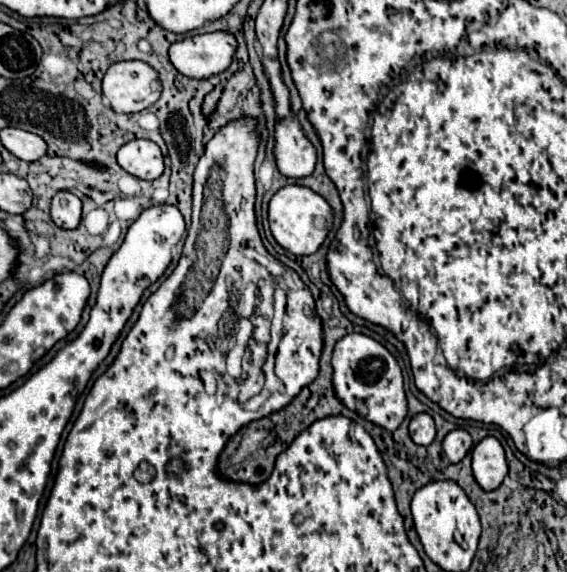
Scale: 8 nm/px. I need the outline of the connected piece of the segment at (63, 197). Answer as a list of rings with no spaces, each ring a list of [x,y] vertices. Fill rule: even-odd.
[[[60,191],[52,199],[52,221],[62,229],[76,229],[82,215],[80,199],[70,191]]]

